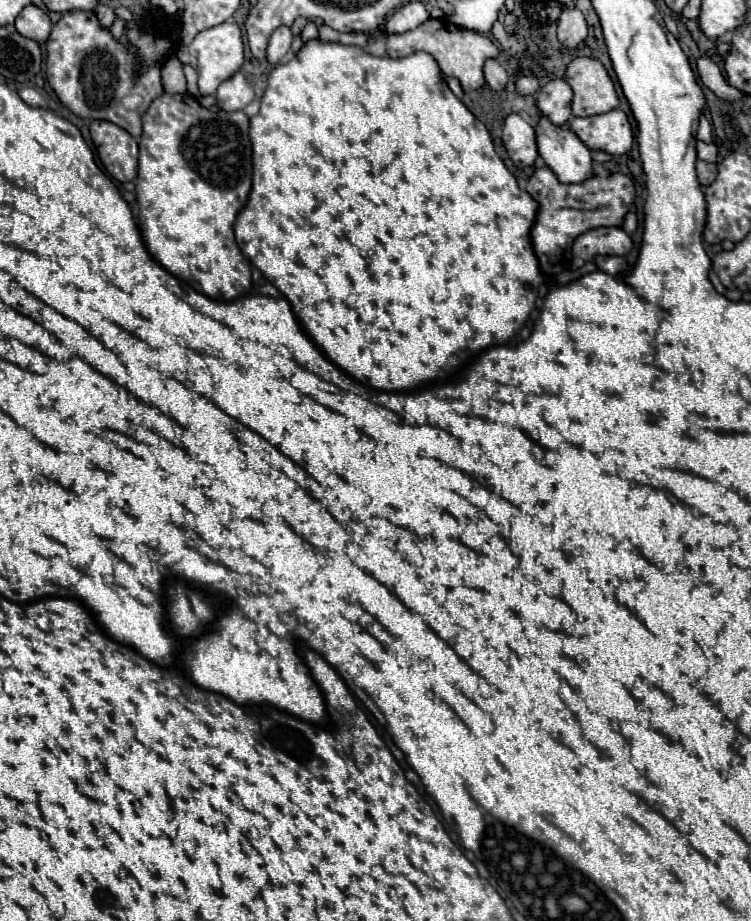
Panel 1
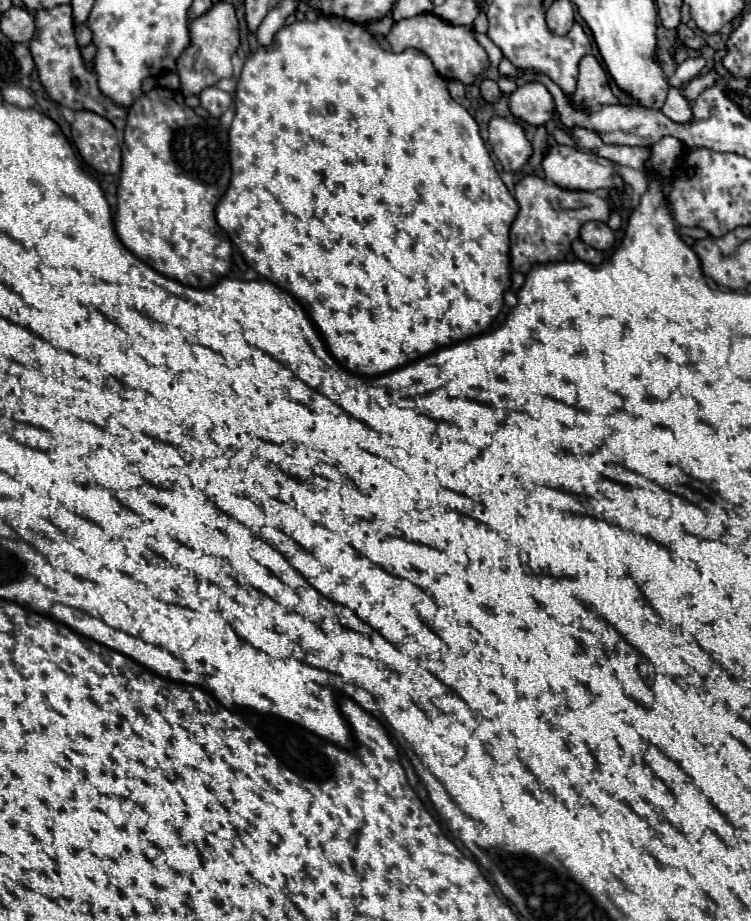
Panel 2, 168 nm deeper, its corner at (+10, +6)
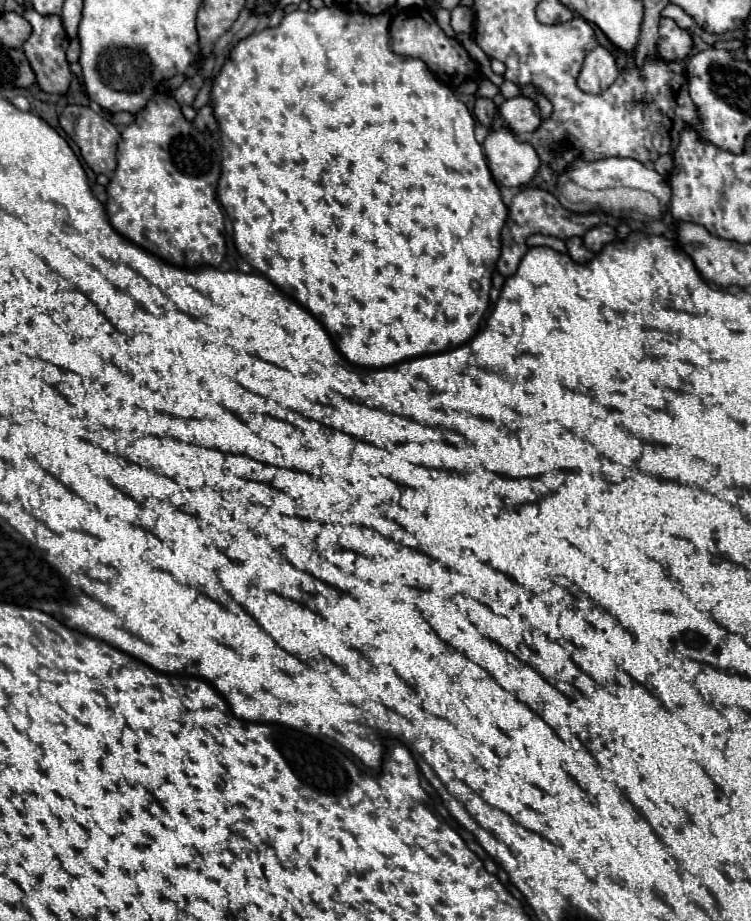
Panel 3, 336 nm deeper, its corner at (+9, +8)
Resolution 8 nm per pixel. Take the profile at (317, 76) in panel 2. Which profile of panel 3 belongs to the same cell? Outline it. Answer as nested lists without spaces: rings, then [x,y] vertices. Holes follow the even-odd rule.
[[[330,6],[330,8],[320,8],[314,12],[302,12],[302,10],[294,10],[290,14],[286,14],[282,18],[282,22],[276,28],[264,28],[258,34],[252,34],[244,40],[240,40],[232,54],[230,60],[226,62],[226,68],[218,74],[218,78],[214,80],[214,88],[212,88],[212,108],[214,114],[220,122],[220,130],[222,130],[222,176],[218,182],[218,190],[216,190],[216,198],[220,202],[220,206],[224,208],[224,212],[228,214],[228,218],[232,220],[234,226],[234,242],[236,248],[240,252],[240,256],[258,272],[262,272],[264,276],[274,285],[277,286],[284,294],[288,294],[299,305],[308,308],[314,318],[326,328],[326,333],[330,334],[332,342],[336,344],[336,348],[340,350],[341,355],[353,366],[362,366],[365,369],[374,370],[374,368],[387,369],[397,365],[396,362],[408,360],[408,358],[416,359],[416,356],[424,356],[424,354],[436,355],[436,352],[445,352],[454,349],[457,346],[462,346],[478,332],[480,322],[484,318],[484,312],[488,310],[490,304],[490,288],[492,288],[492,272],[496,270],[496,262],[500,258],[500,232],[506,224],[508,217],[508,208],[502,202],[502,194],[500,194],[500,186],[498,182],[492,178],[486,156],[482,146],[478,144],[476,136],[474,136],[474,118],[468,112],[468,108],[460,102],[456,93],[452,88],[444,86],[437,76],[428,70],[428,66],[420,60],[420,58],[406,58],[406,56],[396,56],[390,48],[388,48],[388,26],[390,26],[390,14],[380,14],[380,16],[370,16],[370,14],[362,14],[362,12],[344,12],[338,6]]]

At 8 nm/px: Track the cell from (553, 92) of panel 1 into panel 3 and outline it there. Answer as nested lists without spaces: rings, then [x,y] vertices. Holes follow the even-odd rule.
[[[516,96],[516,98],[504,100],[504,104],[500,106],[500,114],[504,116],[504,120],[508,122],[514,134],[532,132],[542,122],[538,104],[528,96]]]

